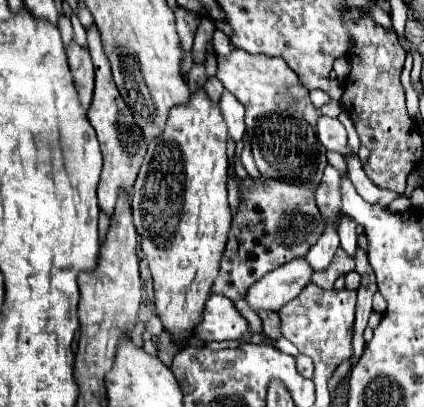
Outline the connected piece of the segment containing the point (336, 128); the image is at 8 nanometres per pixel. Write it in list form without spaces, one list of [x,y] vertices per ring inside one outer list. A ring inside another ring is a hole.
[[[320,117],[320,121],[318,121],[318,137],[320,137],[322,145],[326,147],[326,151],[340,153],[342,157],[350,157],[354,153],[352,147],[348,147],[346,129],[338,119]]]

